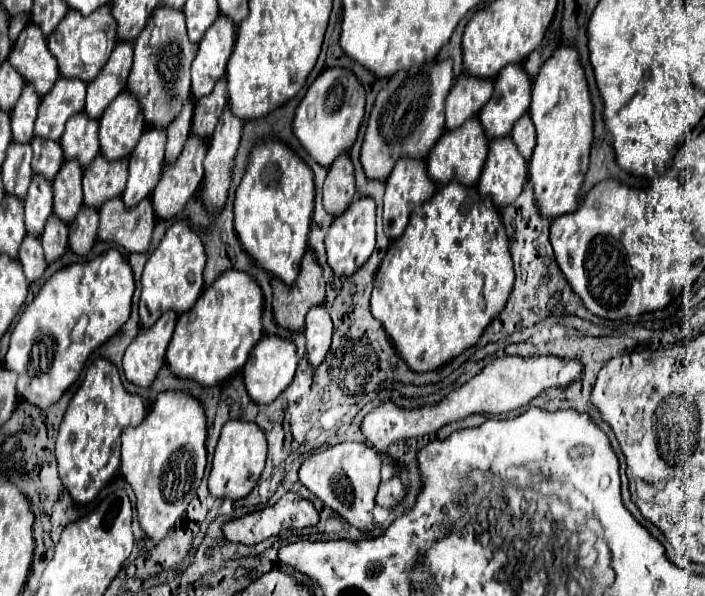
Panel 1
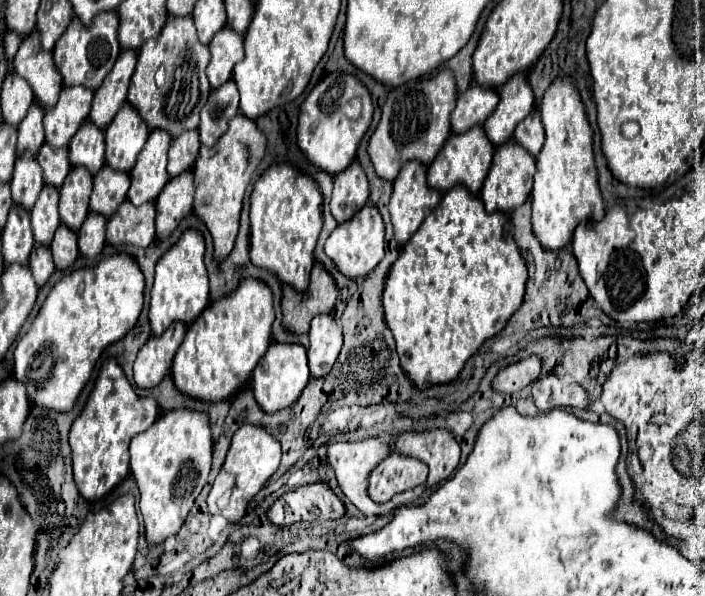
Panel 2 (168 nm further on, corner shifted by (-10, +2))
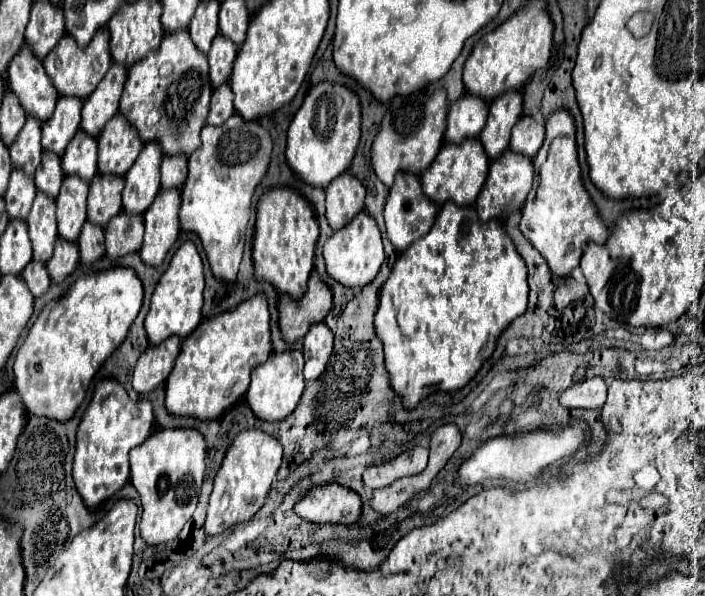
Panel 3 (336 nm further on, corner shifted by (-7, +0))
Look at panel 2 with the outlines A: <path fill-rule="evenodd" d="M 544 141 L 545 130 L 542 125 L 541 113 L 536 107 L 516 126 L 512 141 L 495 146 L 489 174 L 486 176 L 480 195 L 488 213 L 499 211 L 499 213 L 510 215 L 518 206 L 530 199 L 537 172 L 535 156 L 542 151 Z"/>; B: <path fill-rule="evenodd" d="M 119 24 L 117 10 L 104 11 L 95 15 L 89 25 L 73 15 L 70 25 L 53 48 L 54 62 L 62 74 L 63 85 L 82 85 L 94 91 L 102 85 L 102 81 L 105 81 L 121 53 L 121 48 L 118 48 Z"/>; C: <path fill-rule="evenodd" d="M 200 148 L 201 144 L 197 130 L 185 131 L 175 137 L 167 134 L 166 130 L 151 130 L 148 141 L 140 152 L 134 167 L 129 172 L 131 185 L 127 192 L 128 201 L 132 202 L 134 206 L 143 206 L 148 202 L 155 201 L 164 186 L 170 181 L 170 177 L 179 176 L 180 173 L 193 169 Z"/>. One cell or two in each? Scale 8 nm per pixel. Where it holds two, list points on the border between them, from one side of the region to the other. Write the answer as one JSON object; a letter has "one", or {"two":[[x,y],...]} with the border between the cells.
{"A":{"two":[[512,139],[523,147],[534,157]]},"B":"one","C":{"two":[[172,136],[166,162],[167,173],[170,176]]}}

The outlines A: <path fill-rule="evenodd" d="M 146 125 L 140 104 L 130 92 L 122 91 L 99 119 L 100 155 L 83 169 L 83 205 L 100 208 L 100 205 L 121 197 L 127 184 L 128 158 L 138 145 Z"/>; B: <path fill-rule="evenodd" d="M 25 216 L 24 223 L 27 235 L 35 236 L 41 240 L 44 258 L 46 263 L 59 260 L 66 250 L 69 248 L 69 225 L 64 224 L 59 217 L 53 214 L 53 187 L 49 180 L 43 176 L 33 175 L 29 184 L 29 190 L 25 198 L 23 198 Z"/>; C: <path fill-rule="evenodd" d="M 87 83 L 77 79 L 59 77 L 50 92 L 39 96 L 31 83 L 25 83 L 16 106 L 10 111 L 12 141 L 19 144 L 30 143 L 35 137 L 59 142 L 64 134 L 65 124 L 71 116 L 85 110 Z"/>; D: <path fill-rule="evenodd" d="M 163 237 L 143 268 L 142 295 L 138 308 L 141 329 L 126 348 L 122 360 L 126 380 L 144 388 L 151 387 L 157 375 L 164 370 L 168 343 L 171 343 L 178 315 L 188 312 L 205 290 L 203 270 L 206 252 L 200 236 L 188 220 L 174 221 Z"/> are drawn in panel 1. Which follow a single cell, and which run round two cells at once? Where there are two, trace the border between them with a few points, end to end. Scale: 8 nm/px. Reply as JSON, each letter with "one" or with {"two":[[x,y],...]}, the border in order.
{"A":{"two":[[100,155],[110,160],[119,160],[123,157],[127,159]]},"B":{"two":[[52,213],[47,218],[39,237]]},"C":{"two":[[41,96],[34,123],[35,136]]},"D":{"two":[[177,315],[172,310],[166,311],[149,327],[141,328]]}}

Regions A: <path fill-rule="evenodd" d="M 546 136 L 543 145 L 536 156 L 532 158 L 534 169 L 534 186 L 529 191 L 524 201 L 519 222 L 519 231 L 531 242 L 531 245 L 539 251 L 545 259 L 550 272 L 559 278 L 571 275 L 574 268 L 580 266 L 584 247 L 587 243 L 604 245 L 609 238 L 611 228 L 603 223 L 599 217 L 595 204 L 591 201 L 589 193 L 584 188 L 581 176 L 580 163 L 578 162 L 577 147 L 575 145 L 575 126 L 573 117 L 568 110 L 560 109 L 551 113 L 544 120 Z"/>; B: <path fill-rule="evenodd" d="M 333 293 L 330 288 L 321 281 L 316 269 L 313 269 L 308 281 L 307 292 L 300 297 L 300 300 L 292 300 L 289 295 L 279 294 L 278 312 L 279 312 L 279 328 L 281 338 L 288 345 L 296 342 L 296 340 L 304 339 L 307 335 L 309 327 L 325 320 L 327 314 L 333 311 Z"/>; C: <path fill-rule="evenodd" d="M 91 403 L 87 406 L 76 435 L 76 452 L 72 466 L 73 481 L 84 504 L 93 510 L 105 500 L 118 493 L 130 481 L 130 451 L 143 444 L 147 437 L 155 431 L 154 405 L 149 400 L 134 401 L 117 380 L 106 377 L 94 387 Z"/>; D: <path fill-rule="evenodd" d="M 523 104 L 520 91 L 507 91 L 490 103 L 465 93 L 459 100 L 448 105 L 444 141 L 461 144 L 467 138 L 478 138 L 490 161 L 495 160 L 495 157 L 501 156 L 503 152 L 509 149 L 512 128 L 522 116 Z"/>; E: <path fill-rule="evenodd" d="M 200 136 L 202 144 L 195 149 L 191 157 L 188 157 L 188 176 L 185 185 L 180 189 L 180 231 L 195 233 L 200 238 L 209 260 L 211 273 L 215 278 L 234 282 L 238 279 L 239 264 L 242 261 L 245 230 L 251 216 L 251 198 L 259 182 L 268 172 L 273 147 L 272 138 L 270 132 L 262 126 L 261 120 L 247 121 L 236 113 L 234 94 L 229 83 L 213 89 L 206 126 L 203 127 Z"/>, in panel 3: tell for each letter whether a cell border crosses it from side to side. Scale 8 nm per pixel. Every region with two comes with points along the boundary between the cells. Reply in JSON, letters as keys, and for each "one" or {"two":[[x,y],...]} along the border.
{"A":"one","B":"one","C":"one","D":{"two":[[488,103],[486,121],[478,137]]},"E":{"two":[[236,113],[229,115],[218,125],[206,124]]}}

